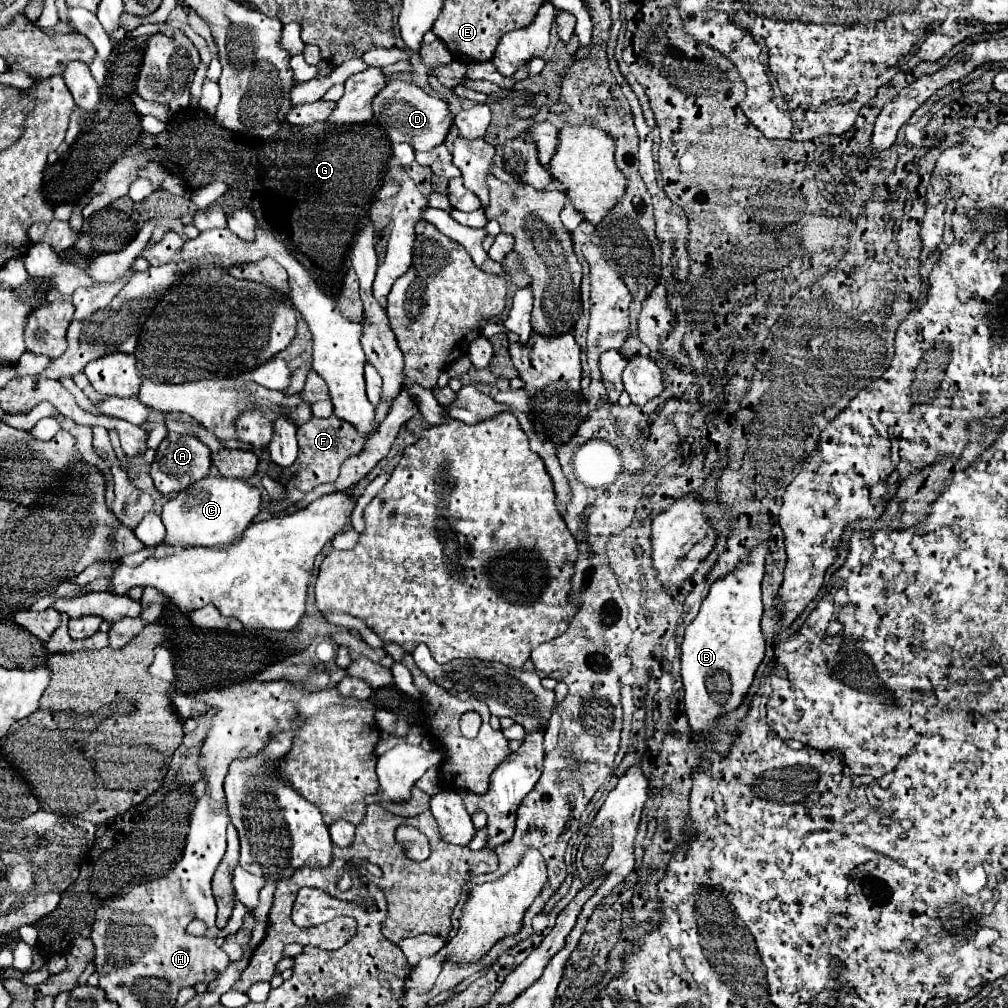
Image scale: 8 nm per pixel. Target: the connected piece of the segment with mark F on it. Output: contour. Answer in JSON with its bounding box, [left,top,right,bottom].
[269,415,367,515]

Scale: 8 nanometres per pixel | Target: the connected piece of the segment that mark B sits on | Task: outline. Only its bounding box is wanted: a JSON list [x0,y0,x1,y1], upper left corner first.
[681,545,765,735]

